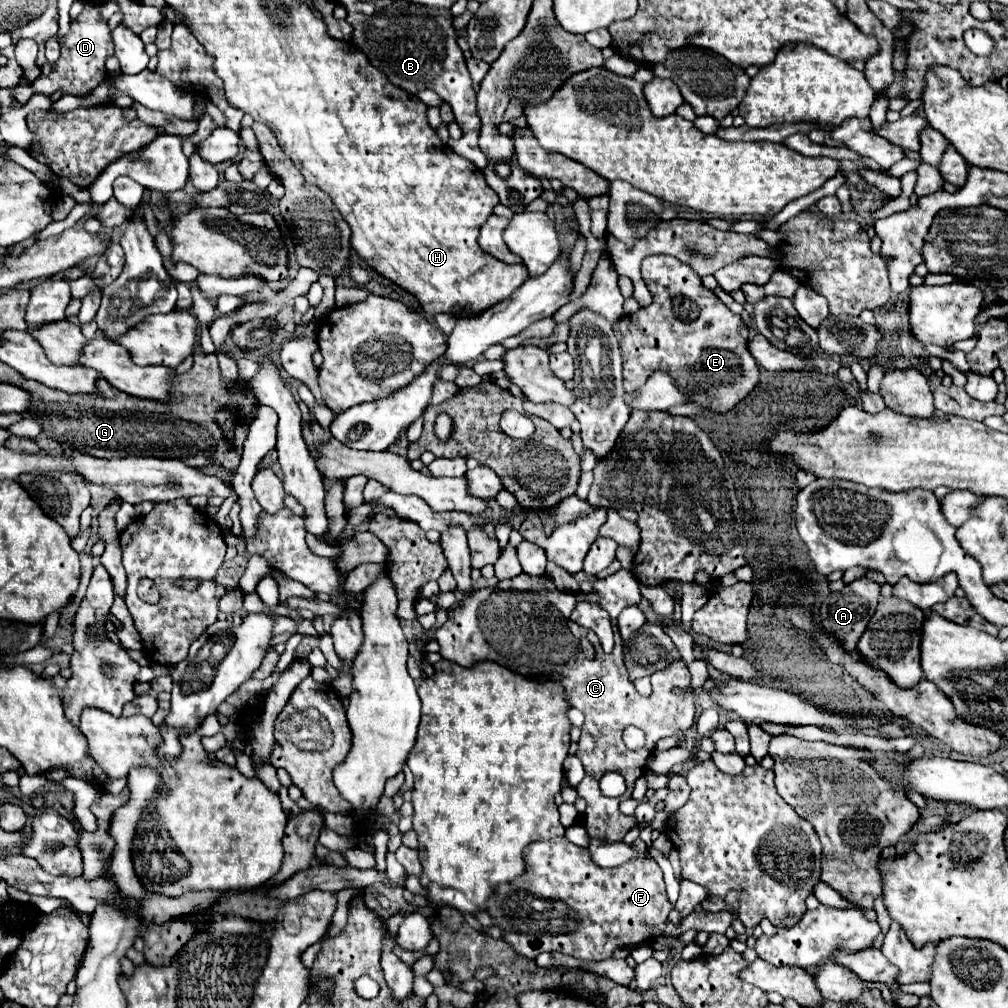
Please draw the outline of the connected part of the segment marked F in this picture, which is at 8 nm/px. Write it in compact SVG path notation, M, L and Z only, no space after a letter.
M557 838L557 840L545 840L545 842L533 842L533 844L529 844L525 848L525 860L527 860L525 874L519 876L519 878L515 878L509 884L501 884L499 886L499 894L493 894L489 898L489 904L487 904L487 912L499 922L499 928L503 930L503 940L515 952L521 952L523 956L529 956L529 958L535 958L541 952L561 952L561 954L567 954L567 956L573 956L573 958L579 958L579 960L601 962L601 960L611 958L613 950L617 950L619 946L637 946L637 944L643 944L643 942L653 940L655 938L653 936L653 930L657 930L661 934L667 934L669 932L669 920L667 920L667 916L673 910L673 904L667 900L663 872L661 872L661 868L659 868L657 862L653 862L653 860L633 860L633 862L621 864L617 868L601 868L601 866L597 866L591 860L591 854L589 854L587 848L579 848L579 846L571 844L567 838Z

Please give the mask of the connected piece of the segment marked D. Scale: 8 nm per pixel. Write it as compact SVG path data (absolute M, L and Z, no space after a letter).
M85 4L83 12L77 16L77 20L71 22L69 34L63 38L61 56L53 64L53 72L49 76L39 76L33 82L33 88L35 88L35 92L43 92L43 94L53 94L53 92L61 90L63 94L83 96L89 90L93 90L101 80L107 78L105 60L113 52L115 52L115 48L113 48L113 40L111 40L111 30L107 28L107 22L101 18L99 6Z

